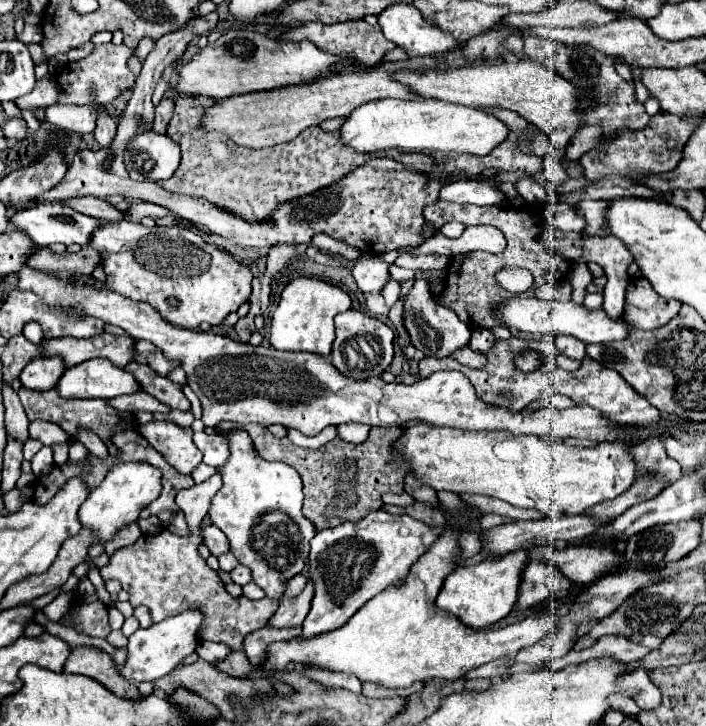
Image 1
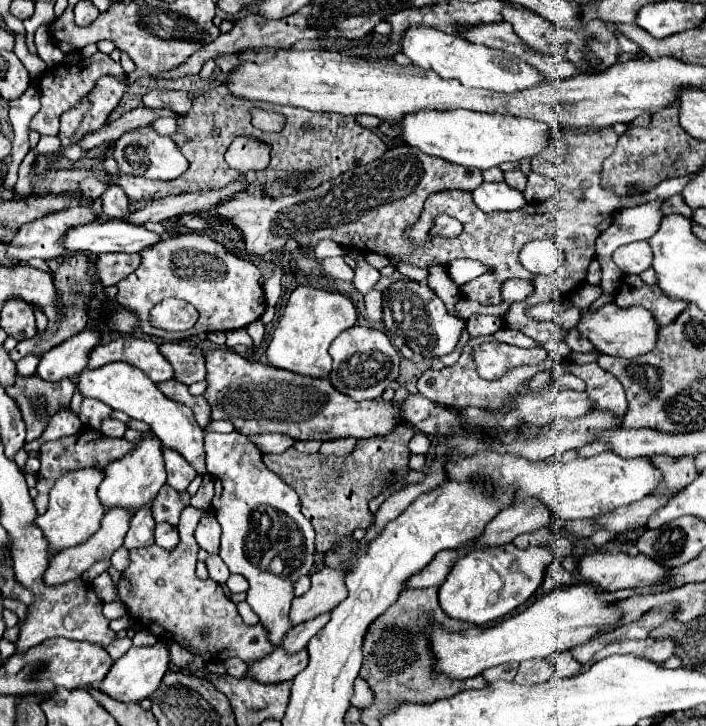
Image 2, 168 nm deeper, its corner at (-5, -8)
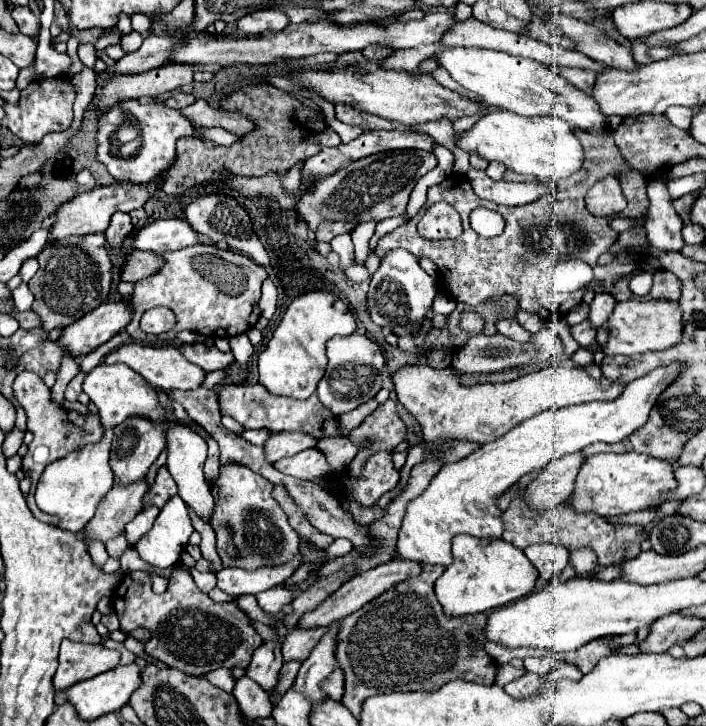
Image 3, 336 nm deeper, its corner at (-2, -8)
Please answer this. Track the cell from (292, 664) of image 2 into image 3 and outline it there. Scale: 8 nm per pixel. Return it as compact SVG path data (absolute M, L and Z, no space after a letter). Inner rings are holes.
M316 626L316 628L294 628L288 632L282 644L284 660L304 660L312 652L314 644L328 632L330 626Z

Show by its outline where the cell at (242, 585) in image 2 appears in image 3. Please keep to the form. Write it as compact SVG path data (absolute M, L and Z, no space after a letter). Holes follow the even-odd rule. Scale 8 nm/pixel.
M298 552L296 560L292 564L282 564L280 568L256 568L256 570L244 570L244 568L224 568L216 574L218 588L242 596L242 594L258 594L268 588L274 588L276 584L284 582L300 564L302 564L302 552Z

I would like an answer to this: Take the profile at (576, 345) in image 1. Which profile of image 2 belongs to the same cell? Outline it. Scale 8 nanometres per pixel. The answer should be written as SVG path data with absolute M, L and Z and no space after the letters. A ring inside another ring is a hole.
M569 330L567 332L567 336L565 336L565 344L573 350L573 352L593 352L593 344L591 342L587 342L587 340L583 340L581 336L579 336L579 332L575 330Z

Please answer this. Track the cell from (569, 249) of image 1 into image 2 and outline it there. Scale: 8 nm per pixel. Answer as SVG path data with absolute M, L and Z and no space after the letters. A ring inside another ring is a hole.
M631 242L613 252L613 262L623 274L641 274L651 266L653 252L647 242Z

